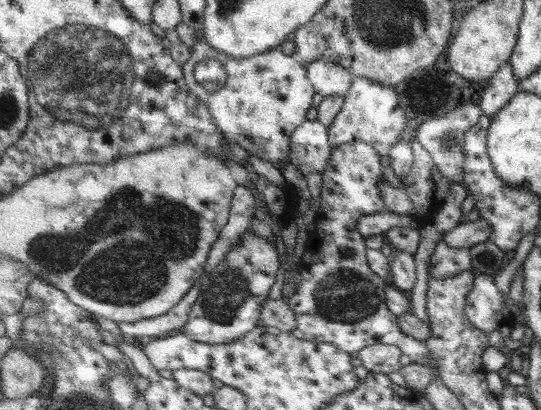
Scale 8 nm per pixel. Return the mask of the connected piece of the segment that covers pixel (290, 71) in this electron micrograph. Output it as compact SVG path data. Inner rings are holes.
M202 30L195 31L196 44L191 51L190 60L183 65L185 80L190 91L206 103L214 124L224 135L225 140L237 143L248 154L260 157L262 161L274 163L284 169L290 161L292 133L308 120L308 109L313 107L316 91L309 79L305 64L287 55L281 46L255 57L235 59L215 49ZM204 59L216 59L226 66L228 79L225 86L210 93L194 75L196 64Z

